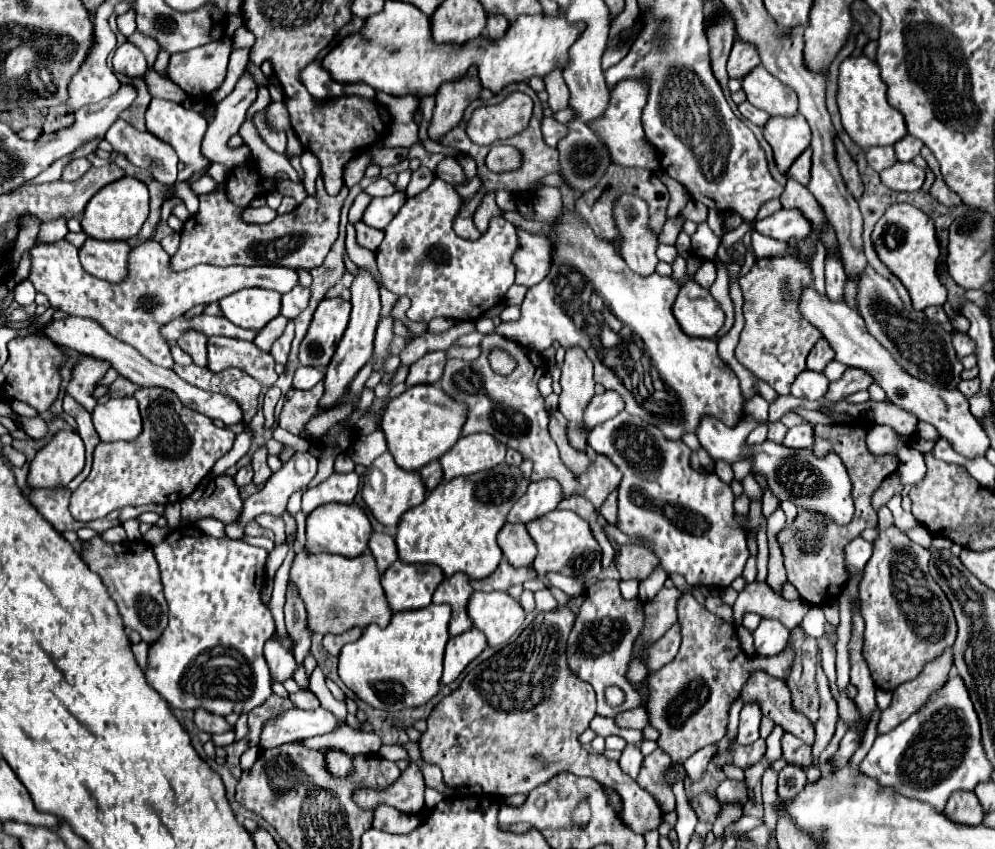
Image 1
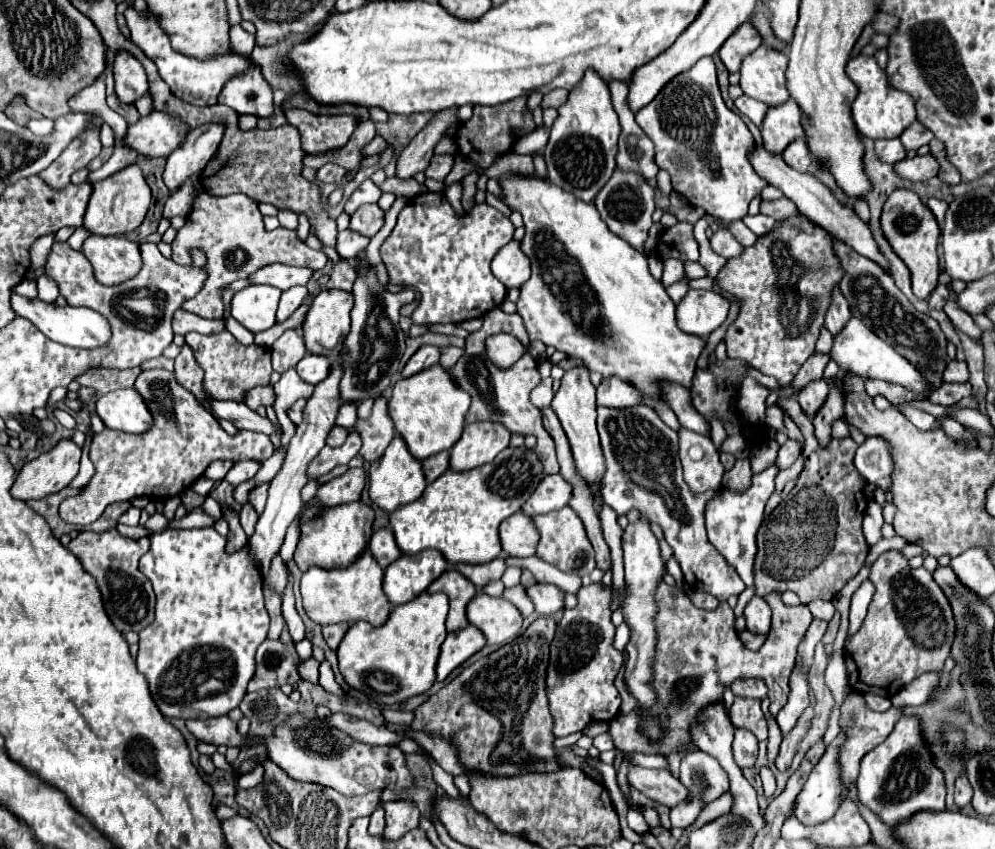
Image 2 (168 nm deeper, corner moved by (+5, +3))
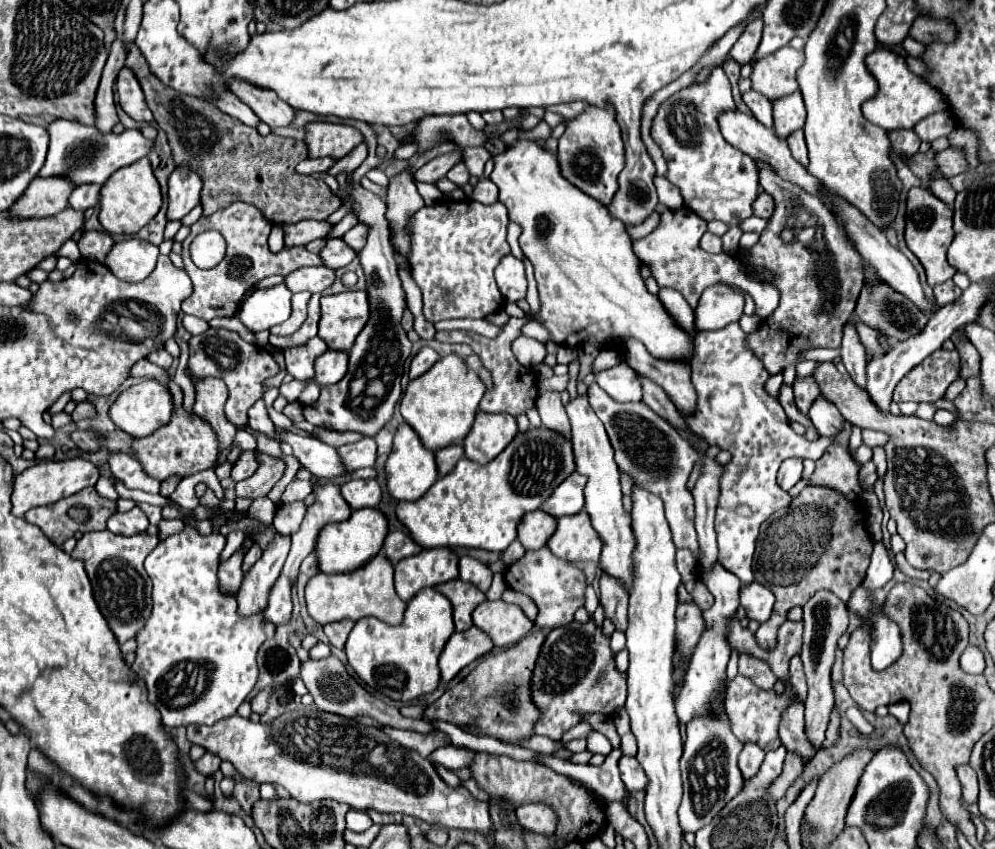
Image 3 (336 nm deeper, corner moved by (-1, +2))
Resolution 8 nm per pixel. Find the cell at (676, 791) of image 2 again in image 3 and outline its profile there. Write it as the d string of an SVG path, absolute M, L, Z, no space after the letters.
M623 755L619 759L619 773L621 773L621 781L625 783L625 787L629 791L641 791L647 785L647 777L643 773L643 767L637 763L635 757Z

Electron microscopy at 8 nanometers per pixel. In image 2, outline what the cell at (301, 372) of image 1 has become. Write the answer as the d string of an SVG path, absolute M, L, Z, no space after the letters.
M305 354L305 358L301 358L301 362L295 366L299 378L305 380L307 384L319 384L321 380L325 380L329 368L331 368L329 358L315 354Z

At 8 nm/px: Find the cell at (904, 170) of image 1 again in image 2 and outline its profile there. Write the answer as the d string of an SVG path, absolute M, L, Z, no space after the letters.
M931 154L927 156L915 156L915 158L905 158L897 164L893 164L893 170L897 170L897 174L901 174L901 178L909 180L909 182L923 182L929 180L937 174L937 162Z

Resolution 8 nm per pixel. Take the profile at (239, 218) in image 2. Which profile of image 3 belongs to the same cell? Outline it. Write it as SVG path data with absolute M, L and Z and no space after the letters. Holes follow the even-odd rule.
M233 203L209 217L201 217L193 227L191 235L183 241L183 261L185 261L185 271L193 281L193 293L183 301L183 311L187 315L201 317L205 321L211 321L213 317L233 317L237 313L237 307L243 299L243 293L259 283L261 279L269 275L289 275L291 271L299 267L309 267L309 265L321 265L319 255L309 253L305 247L293 247L293 249L283 249L279 255L271 253L267 247L267 237L269 237L269 223L261 215L259 209L255 209L249 203ZM207 229L217 229L225 239L227 239L227 255L225 259L213 267L213 269L199 269L189 255L189 245L193 239L207 231Z

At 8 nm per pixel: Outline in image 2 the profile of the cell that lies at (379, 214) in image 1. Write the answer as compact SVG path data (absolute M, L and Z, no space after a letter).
M365 204L351 216L349 228L371 238L381 230L383 222L385 222L385 212L379 208L379 204Z

